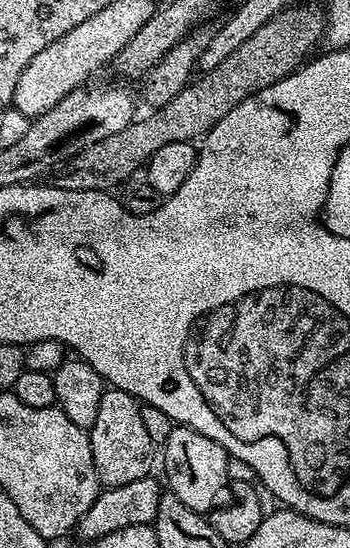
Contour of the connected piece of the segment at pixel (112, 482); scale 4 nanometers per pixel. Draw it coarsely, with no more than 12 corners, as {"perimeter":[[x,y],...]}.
{"perimeter":[[106,388],[87,432],[102,486],[154,472],[142,402]]}

